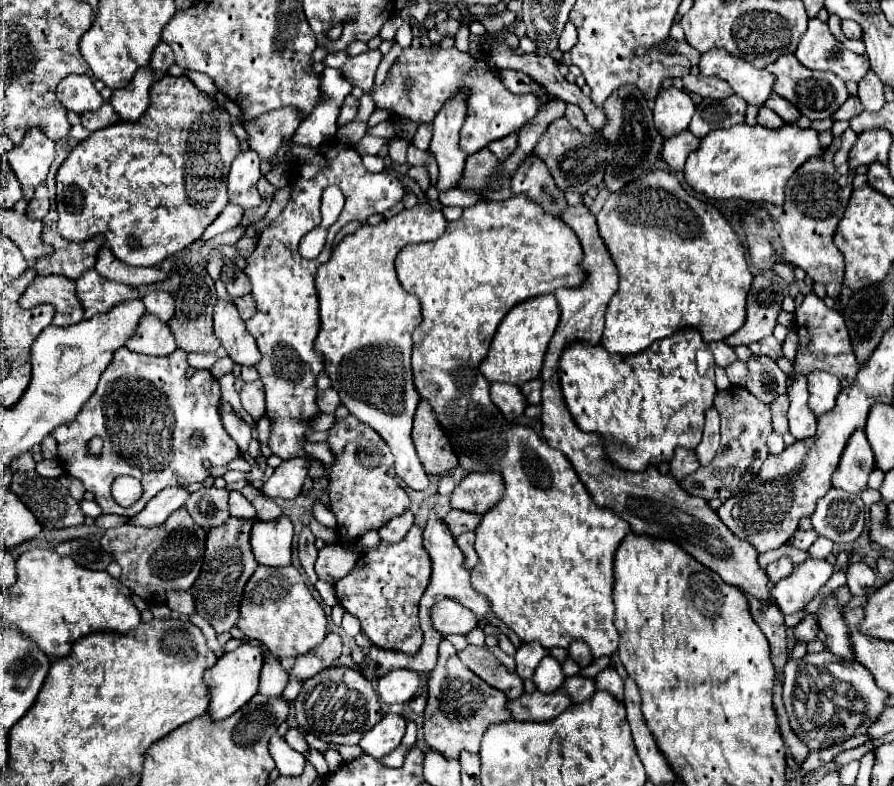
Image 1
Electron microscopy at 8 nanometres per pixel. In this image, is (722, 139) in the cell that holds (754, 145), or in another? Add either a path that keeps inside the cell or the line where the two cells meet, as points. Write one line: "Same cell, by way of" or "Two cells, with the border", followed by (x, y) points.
Same cell, by way of (737, 143)

